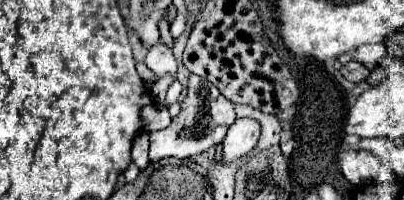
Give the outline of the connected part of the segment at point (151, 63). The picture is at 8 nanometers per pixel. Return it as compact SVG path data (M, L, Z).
M153 46L153 48L149 48L147 58L145 58L145 64L149 66L149 70L151 70L153 74L157 74L153 82L151 82L151 80L145 82L147 90L151 90L151 86L153 86L159 78L163 78L165 74L175 74L175 72L177 72L177 62L175 62L175 58L173 58L171 48L167 48L167 46Z

